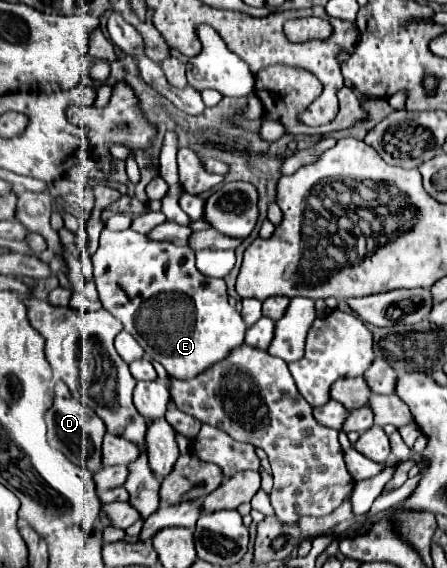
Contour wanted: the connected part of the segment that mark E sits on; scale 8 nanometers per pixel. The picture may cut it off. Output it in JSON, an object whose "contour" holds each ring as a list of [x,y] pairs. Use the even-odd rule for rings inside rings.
{"contour":[[[103,229],[99,237],[99,249],[91,259],[103,309],[117,317],[125,331],[131,333],[145,349],[145,355],[159,361],[171,377],[189,381],[215,361],[227,357],[233,347],[243,343],[247,325],[243,323],[239,311],[229,305],[225,281],[201,275],[195,267],[195,251],[191,247],[179,247],[167,241],[151,241],[147,235],[141,235],[133,229],[121,233]]]}

